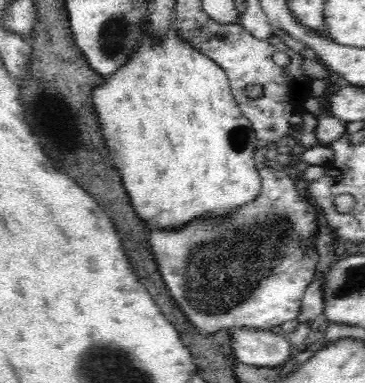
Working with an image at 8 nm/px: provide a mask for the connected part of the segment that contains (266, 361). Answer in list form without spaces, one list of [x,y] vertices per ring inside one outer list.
[[[238,327],[230,333],[236,360],[254,367],[280,366],[288,362],[295,351],[283,335],[266,329]]]

